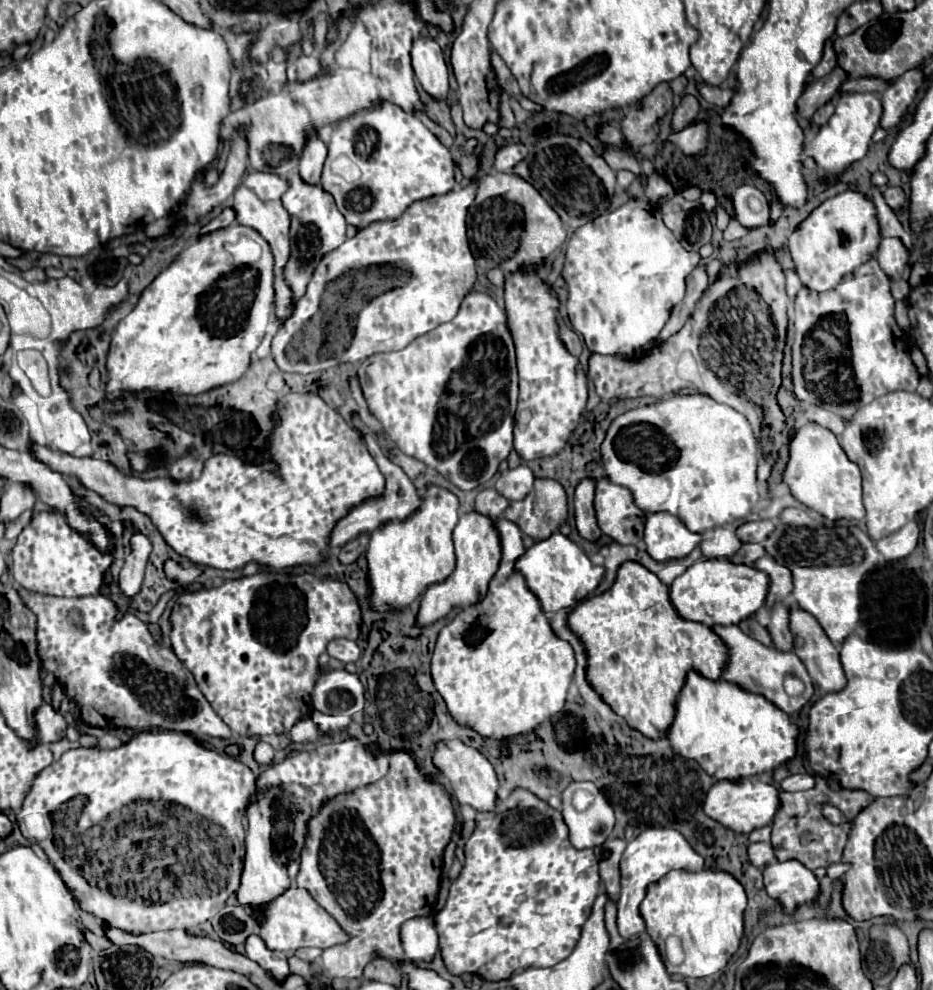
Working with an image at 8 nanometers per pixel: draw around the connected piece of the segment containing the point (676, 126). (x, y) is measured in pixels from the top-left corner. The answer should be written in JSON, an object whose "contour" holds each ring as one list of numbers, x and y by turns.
{"contour":[[683,96,681,104,673,112,673,132,679,132,685,126,689,126,695,120,697,112,699,112,699,100,695,96]]}

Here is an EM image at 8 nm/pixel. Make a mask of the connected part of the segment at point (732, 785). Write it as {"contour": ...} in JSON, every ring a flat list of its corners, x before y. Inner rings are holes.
{"contour":[[741,778,739,782,719,780,711,790,707,792,707,798,703,800,703,812,709,818,715,818,725,828,731,828,739,834,749,834,755,828,767,826,773,822,773,816,779,810,779,790,773,784,761,782,759,778]]}

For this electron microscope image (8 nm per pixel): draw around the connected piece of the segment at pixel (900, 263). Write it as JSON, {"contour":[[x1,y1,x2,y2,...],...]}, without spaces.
{"contour":[[883,238,877,260,891,282,903,280,909,270,909,252,899,238]]}

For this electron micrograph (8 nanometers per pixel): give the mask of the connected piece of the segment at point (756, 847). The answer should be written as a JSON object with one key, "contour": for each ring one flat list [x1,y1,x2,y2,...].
{"contour":[[755,842,755,844,749,844,747,856,749,856,751,864,757,866,757,868,765,868,769,862,775,862,775,852,773,852,771,842]]}

